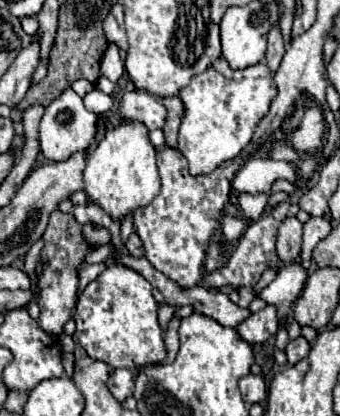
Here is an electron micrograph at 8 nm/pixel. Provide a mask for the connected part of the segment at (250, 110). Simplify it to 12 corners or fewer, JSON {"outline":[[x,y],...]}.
{"outline":[[265,64],[191,78],[179,152],[189,174],[235,158],[267,114]]}

